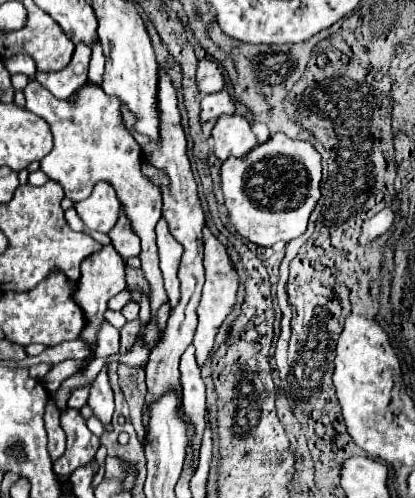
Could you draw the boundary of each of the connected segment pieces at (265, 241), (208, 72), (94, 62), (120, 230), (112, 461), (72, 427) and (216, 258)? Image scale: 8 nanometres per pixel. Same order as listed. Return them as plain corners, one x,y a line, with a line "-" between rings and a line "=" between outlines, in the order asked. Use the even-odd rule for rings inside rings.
278,132
268,142
252,148
244,158
228,158
222,164
222,190
226,198
226,208
230,212
230,222
234,224
240,236
248,238
258,246
274,246
276,242
290,242
306,232
310,214
320,198
320,180
322,180
322,166
316,148
310,142
294,140
=
200,60
198,64
198,72
196,72
196,82
200,86
202,94
212,94
212,92
220,92
226,86
222,68
214,62
214,60
=
96,40
96,46
94,46
94,50
92,50
92,60
90,60
90,80
92,80
92,82
100,84
102,72
104,72
104,64
106,64
106,58
104,58
100,40
=
124,210
120,214
120,220
116,224
116,228
110,232
110,238
112,238
112,244
116,248
116,252
128,260
132,256
138,256
140,254
140,238
136,234
132,234
130,226
128,226
128,220
124,216
=
107,456
104,478
120,478
122,480
126,476
123,466
124,461
120,458
=
66,408
60,422
66,432
66,452
54,462
54,472
58,476
70,476
78,466
90,462
100,446
100,438
88,430
80,410
=
204,228
204,268
206,268
206,284
204,284
204,290
202,290
200,308
196,308
198,328
196,328
196,334
194,334
196,362
198,362
200,368
210,360
210,356
214,352
218,328
222,326
226,316
232,312
232,308
236,304
238,284
240,284
240,278
238,278
236,268
234,268
228,252
226,252
226,246
210,232
210,228

